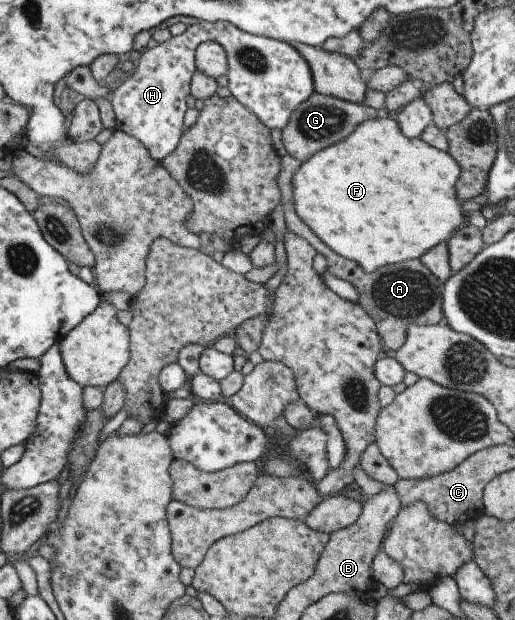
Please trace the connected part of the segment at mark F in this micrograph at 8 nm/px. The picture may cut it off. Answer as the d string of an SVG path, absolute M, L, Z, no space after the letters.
M380 114L375 119L367 119L363 123L359 123L359 127L355 127L355 131L351 131L351 135L347 139L341 139L341 142L325 147L321 151L317 151L315 155L311 155L305 162L300 163L297 171L293 173L291 188L293 189L293 204L295 214L315 235L329 247L333 253L337 253L340 257L353 261L358 267L365 272L373 272L382 266L392 266L393 264L402 263L411 259L419 259L425 251L429 251L431 247L435 247L437 243L446 243L447 239L465 225L466 211L462 209L462 202L455 195L455 183L461 173L461 167L445 152L430 147L420 138L407 139L399 130L395 118L391 114Z

